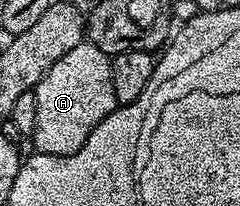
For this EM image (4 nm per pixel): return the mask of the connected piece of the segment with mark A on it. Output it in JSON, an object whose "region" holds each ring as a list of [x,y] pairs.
{"region":[[[82,42],[55,60],[44,77],[36,83],[34,97],[36,109],[32,112],[32,144],[37,153],[45,156],[69,156],[83,146],[86,138],[117,108],[112,85],[112,61],[109,53],[98,50],[98,46]]]}

